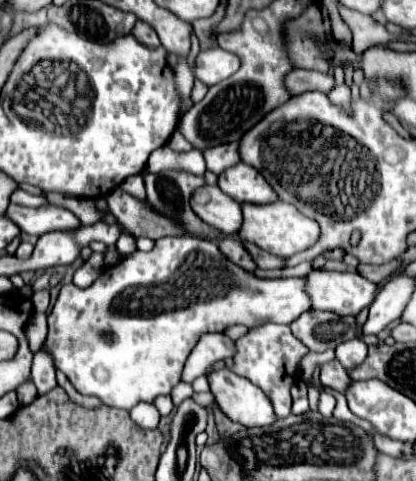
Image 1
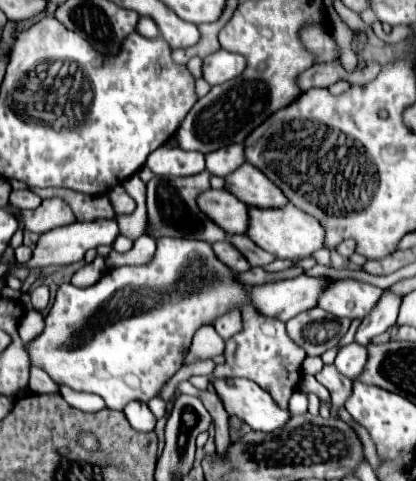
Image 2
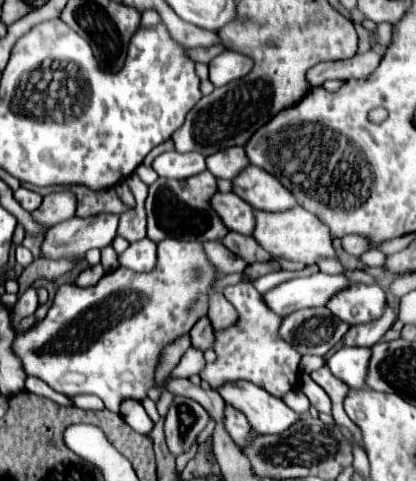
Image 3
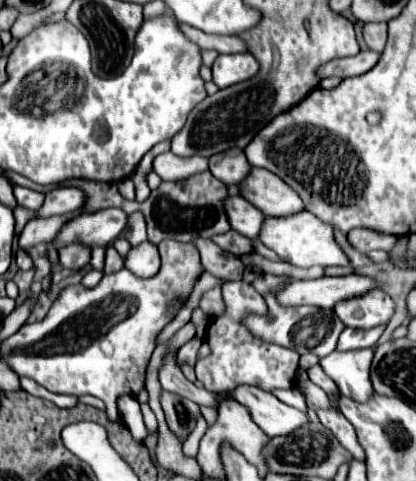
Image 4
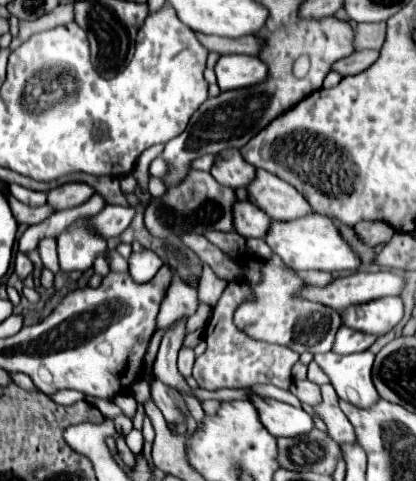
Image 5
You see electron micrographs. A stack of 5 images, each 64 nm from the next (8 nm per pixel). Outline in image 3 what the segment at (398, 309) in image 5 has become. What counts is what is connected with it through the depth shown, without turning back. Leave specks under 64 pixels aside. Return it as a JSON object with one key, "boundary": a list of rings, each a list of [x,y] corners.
{"boundary":[[[356,284],[356,288],[344,288],[344,292],[332,296],[326,308],[340,320],[348,322],[350,326],[356,326],[378,318],[384,310],[384,304],[386,294],[380,286]]]}

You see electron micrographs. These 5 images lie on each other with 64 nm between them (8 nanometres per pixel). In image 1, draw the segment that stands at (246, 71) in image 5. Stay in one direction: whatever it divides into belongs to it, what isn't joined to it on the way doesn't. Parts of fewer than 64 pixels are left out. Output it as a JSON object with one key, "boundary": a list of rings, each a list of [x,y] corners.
{"boundary":[[[214,46],[208,50],[200,50],[192,72],[194,72],[194,78],[212,86],[232,76],[238,68],[240,68],[240,60],[236,54]]]}

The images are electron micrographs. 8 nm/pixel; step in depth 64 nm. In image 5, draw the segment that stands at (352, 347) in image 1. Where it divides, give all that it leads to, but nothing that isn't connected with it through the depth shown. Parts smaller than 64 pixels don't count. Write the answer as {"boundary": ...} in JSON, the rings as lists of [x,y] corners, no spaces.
{"boundary":[[[370,350],[348,356],[336,356],[334,352],[328,352],[318,354],[314,360],[326,372],[342,400],[360,408],[370,408],[380,400],[370,376],[374,362],[374,354]]]}

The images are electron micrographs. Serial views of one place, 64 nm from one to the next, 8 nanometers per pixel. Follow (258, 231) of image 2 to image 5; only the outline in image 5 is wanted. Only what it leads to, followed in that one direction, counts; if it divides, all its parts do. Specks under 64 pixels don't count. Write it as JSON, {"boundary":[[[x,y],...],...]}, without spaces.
{"boundary":[[[320,214],[304,216],[300,220],[290,220],[290,222],[272,220],[268,228],[268,236],[264,240],[272,248],[272,252],[278,254],[282,262],[294,270],[324,270],[324,272],[352,270],[354,272],[360,266],[358,256],[342,240],[334,222]]]}

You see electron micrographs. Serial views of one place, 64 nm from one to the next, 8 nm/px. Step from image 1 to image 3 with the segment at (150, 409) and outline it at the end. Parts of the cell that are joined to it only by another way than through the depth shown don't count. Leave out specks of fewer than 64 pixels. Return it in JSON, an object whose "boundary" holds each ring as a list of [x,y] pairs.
{"boundary":[[[124,400],[120,406],[120,416],[138,432],[138,434],[150,434],[154,422],[146,414],[144,406],[138,400]]]}

